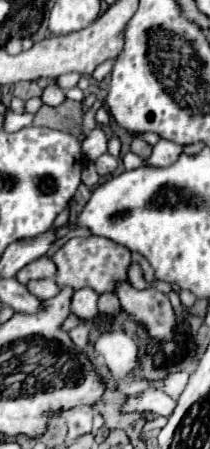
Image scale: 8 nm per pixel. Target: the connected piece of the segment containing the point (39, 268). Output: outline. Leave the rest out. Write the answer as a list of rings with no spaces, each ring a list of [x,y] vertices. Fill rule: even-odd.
[[[42,257],[30,265],[26,265],[22,271],[18,271],[16,279],[20,283],[28,283],[28,281],[34,281],[34,279],[46,279],[46,277],[54,277],[56,273],[56,265],[52,263],[50,257]]]

